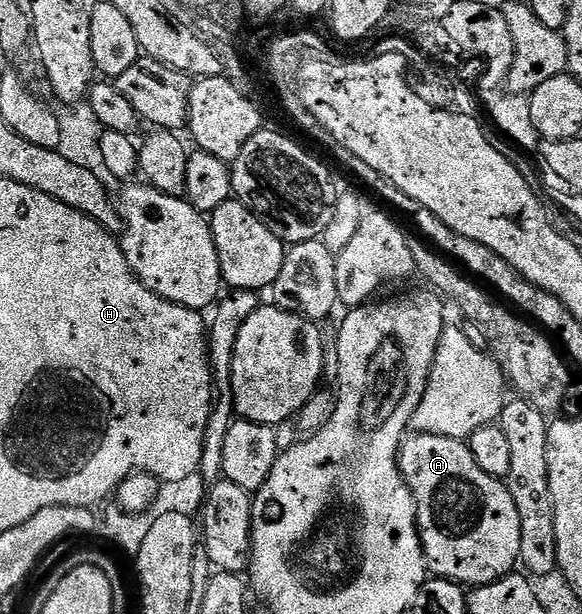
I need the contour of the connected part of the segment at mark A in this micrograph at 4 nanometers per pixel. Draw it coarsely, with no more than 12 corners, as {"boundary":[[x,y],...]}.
{"boundary":[[411,434],[398,468],[431,576],[519,566],[520,513],[463,440]]}

